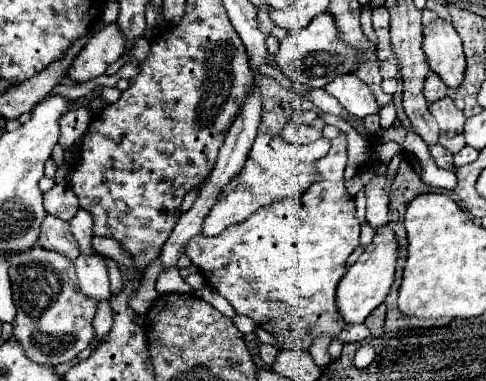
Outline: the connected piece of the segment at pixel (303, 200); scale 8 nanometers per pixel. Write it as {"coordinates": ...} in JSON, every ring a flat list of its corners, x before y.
{"coordinates":[[339,133,331,141,331,151,317,161,317,171,321,181,313,183,299,199,287,199,259,209,249,219,227,227,223,233,207,237,195,235,189,239,185,253,197,265,205,281,221,293,235,313,247,315,273,335,279,349,309,349,319,335,337,337,343,331,341,315,337,315,335,291,339,279,347,273,345,265,353,249,359,245,359,221,355,217,355,201,345,189,345,171,347,163,347,137]]}

